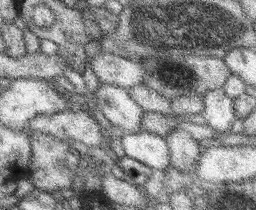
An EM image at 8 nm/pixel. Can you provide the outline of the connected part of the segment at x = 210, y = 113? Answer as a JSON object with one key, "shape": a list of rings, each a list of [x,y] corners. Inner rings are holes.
{"shape":[[[223,88],[207,91],[202,99],[204,108],[201,114],[205,118],[205,124],[215,130],[214,137],[219,133],[230,134],[231,126],[236,120],[233,100],[225,94]]]}

